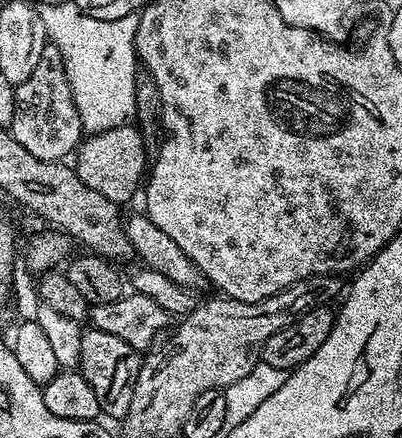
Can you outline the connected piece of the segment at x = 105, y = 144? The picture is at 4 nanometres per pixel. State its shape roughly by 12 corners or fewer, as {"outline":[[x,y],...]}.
{"outline":[[127,122],[87,135],[80,182],[125,206],[148,175],[142,131]]}

